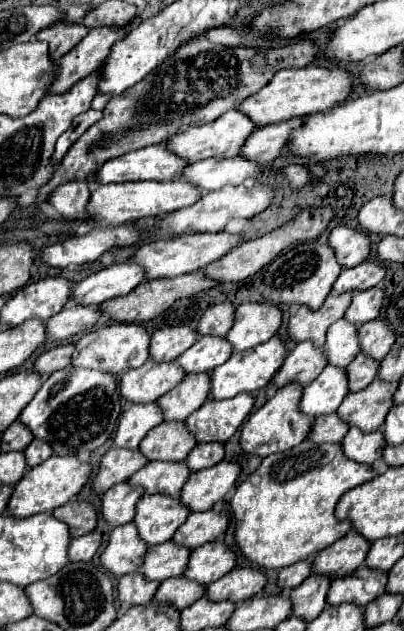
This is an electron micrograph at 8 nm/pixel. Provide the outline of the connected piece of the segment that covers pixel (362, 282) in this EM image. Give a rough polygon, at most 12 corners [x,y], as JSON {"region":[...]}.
{"region":[[363,261],[343,269],[335,293],[365,291],[385,277],[385,265]]}

